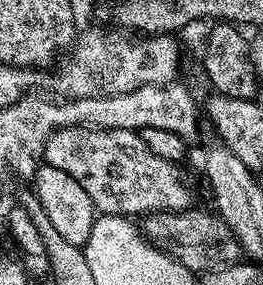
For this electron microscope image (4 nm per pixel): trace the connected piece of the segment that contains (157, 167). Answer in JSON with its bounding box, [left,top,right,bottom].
[42,125,193,219]

